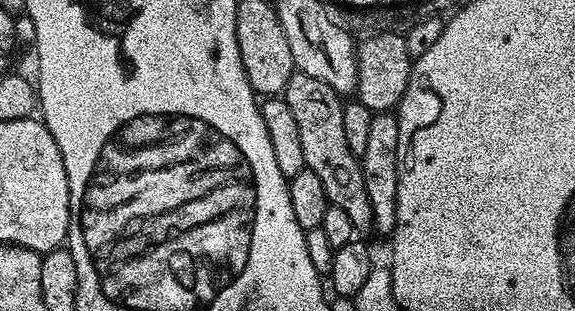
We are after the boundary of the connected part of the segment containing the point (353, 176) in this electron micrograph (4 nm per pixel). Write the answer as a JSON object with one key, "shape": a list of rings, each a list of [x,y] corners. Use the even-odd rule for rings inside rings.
{"shape":[[[293,72],[282,97],[286,104],[290,104],[290,112],[294,112],[294,121],[298,123],[305,167],[312,170],[318,180],[322,180],[322,188],[326,188],[329,203],[342,208],[342,212],[350,216],[350,224],[354,224],[356,231],[370,229],[374,211],[370,196],[366,196],[366,180],[362,180],[360,159],[350,152],[350,144],[346,144],[346,131],[342,125],[344,102],[341,95],[330,88],[330,84],[314,80],[314,76]]]}

